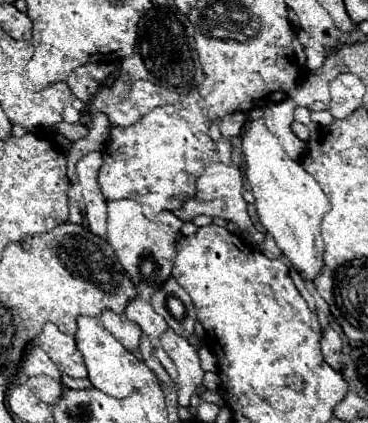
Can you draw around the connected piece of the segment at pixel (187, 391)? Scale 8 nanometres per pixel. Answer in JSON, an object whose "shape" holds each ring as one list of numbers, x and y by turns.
{"shape":[[167,328,159,338,159,348,163,348,169,358,177,366,179,374,179,406,189,406,189,398,195,394,197,386,201,384,203,370,199,366,197,348,187,342,187,338,181,338,171,328]]}

